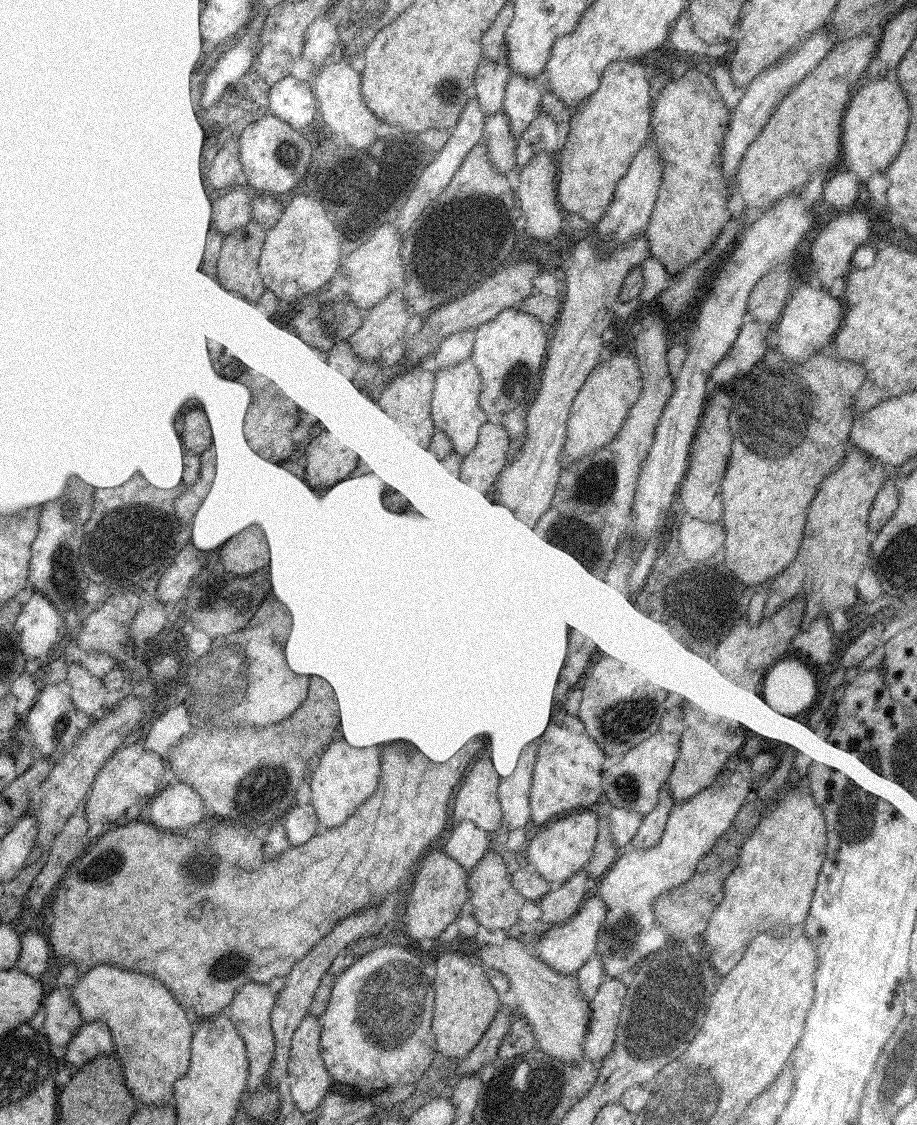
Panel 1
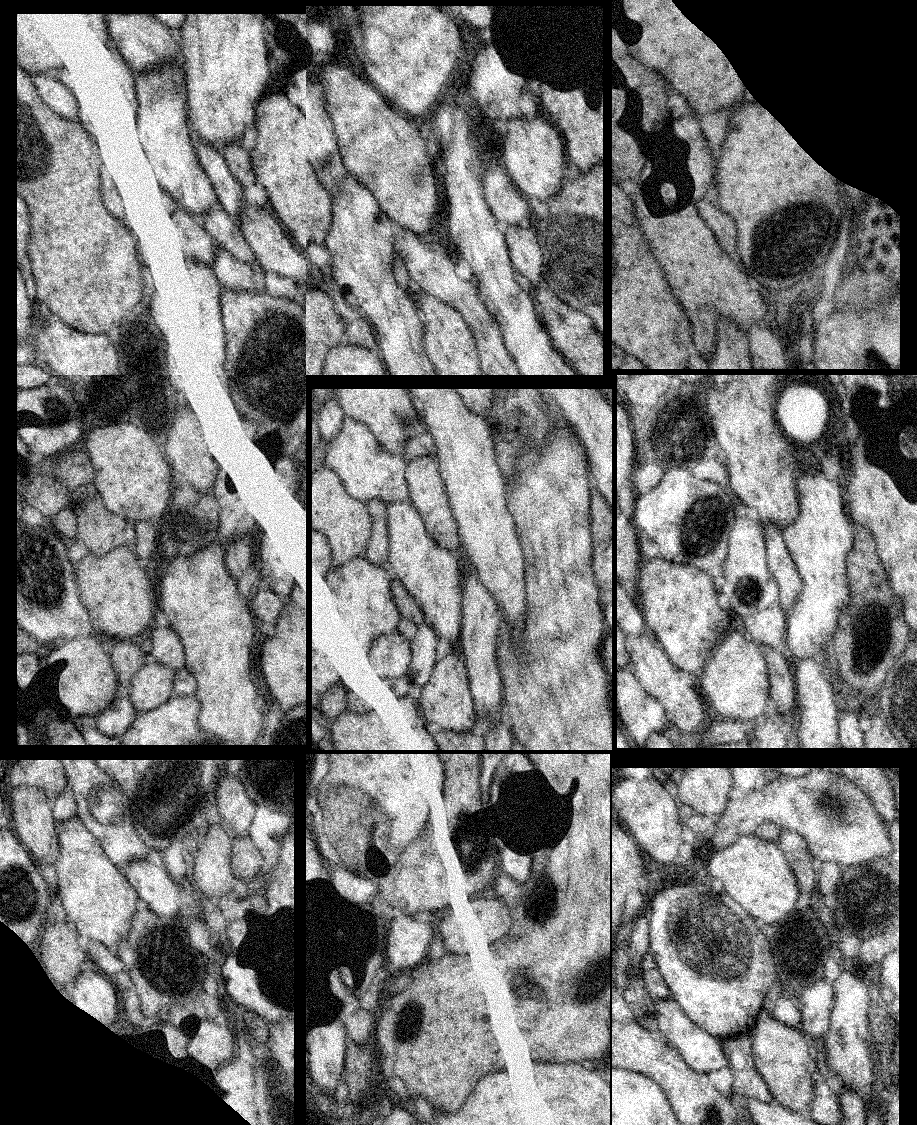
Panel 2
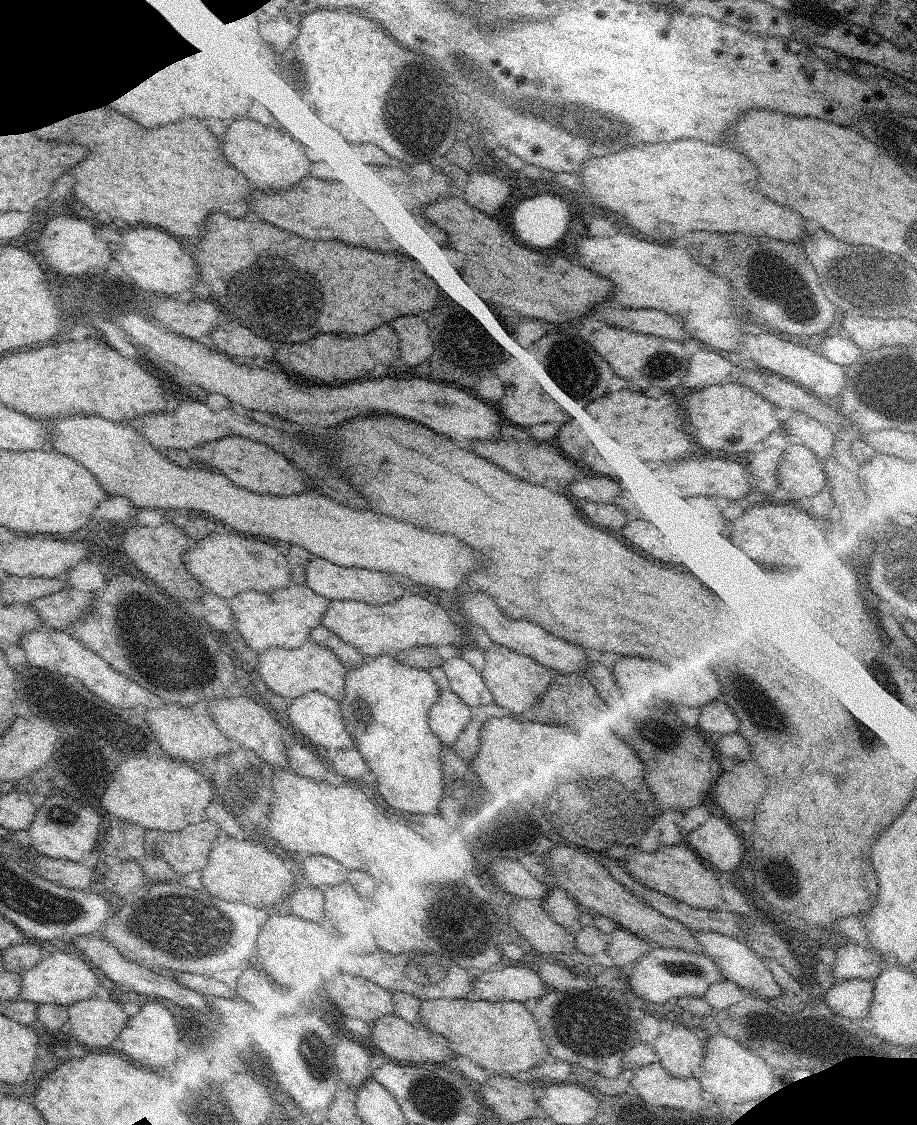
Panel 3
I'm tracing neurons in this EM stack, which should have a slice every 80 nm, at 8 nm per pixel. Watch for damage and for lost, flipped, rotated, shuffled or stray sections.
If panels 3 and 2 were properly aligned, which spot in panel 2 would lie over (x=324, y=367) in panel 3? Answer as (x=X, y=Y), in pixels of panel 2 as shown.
(x=564, y=339)

